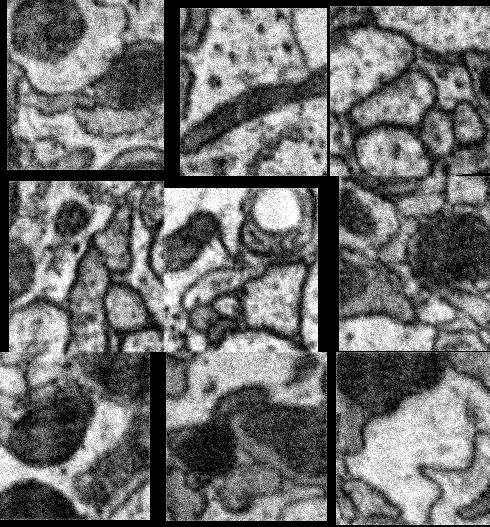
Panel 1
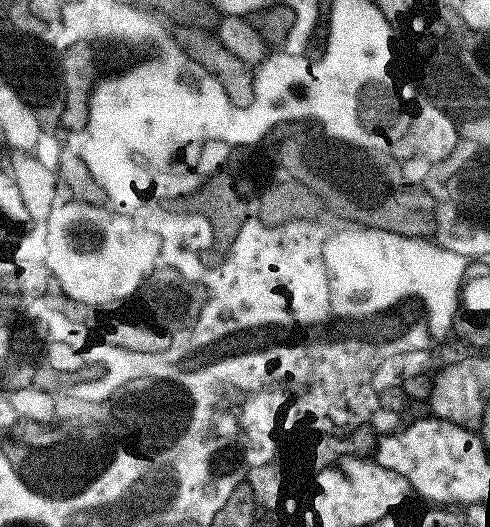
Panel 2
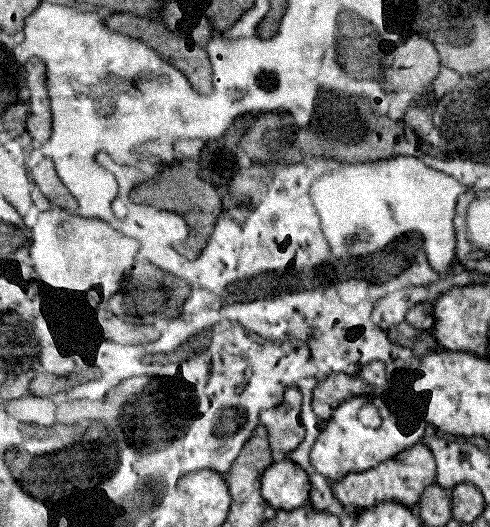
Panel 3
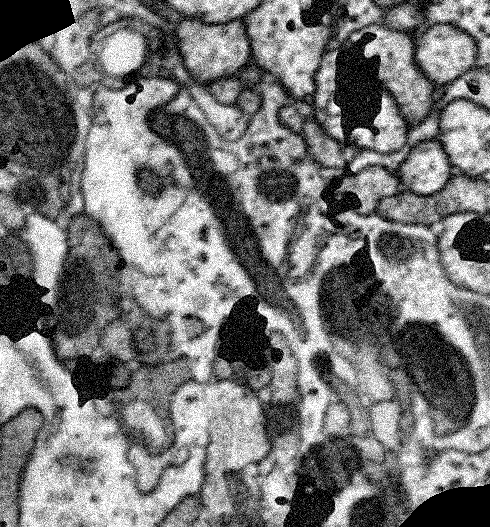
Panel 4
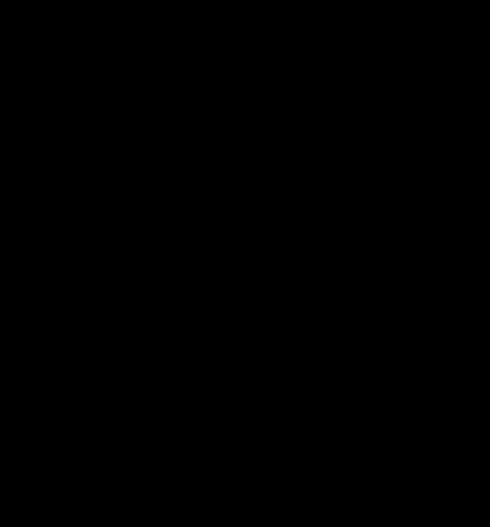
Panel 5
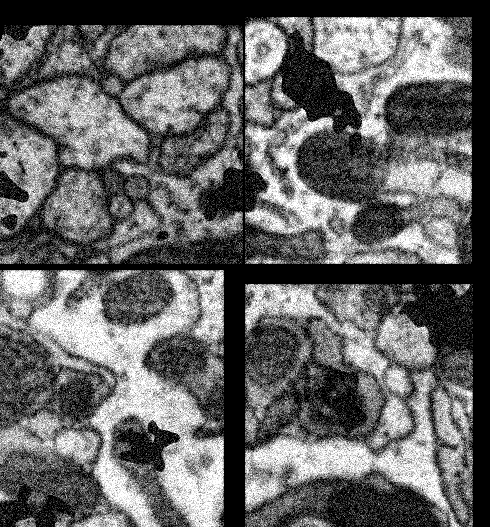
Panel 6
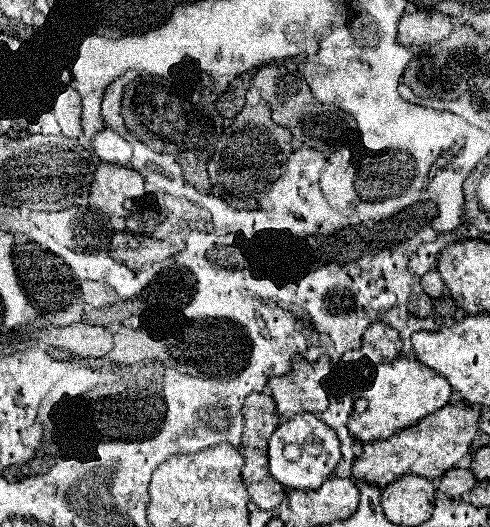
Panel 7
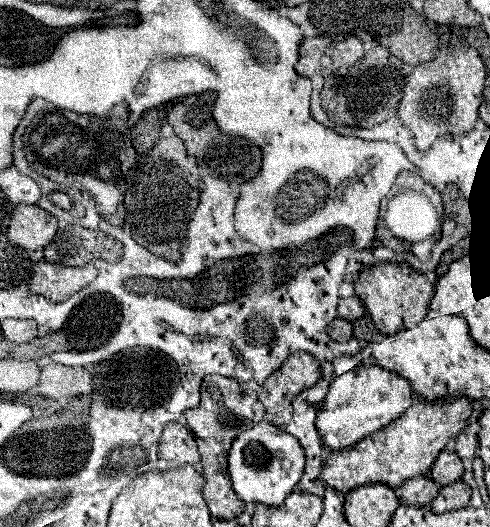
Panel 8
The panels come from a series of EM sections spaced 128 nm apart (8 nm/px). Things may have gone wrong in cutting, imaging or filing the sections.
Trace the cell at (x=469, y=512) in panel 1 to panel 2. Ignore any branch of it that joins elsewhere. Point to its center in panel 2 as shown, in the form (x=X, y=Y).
(x=220, y=201)

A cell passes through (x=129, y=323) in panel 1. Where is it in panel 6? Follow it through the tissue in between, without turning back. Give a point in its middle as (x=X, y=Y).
(x=255, y=48)

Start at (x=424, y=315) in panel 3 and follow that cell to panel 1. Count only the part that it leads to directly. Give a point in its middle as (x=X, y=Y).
(x=229, y=307)

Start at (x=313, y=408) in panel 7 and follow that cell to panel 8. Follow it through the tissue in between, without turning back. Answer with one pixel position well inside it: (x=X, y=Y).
(x=227, y=410)

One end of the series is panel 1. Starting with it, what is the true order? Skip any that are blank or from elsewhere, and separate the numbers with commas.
1, 2, 3, 4, 6, 7, 8

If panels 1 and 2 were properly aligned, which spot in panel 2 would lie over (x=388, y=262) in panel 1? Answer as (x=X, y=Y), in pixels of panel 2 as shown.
(x=439, y=188)

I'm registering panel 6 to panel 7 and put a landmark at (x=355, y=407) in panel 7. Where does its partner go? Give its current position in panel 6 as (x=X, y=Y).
(x=213, y=99)

